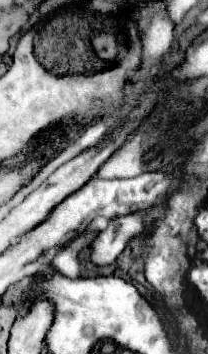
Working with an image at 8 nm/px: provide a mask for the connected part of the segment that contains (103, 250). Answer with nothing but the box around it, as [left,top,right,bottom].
[91,213,147,267]

